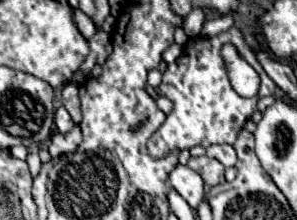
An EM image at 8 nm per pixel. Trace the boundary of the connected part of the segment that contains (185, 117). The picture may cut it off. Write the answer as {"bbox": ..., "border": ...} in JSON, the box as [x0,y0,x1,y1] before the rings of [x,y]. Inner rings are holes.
{"bbox":[149,27,277,157],"border":[[[231,27],[215,37],[191,37],[183,47],[183,55],[175,63],[171,63],[163,73],[159,93],[173,103],[173,111],[167,115],[167,121],[161,125],[161,129],[157,129],[157,133],[153,133],[153,137],[149,139],[149,153],[153,157],[165,157],[165,153],[173,149],[191,149],[193,145],[209,147],[213,143],[233,143],[245,121],[251,119],[257,107],[257,99],[265,95],[275,95],[275,89],[277,89],[275,81],[263,71],[263,67],[255,59],[253,49],[247,45],[237,27]],[[225,41],[233,43],[243,55],[243,59],[261,77],[259,93],[251,99],[237,95],[229,83],[225,63],[221,61],[219,55],[219,49]]]}

